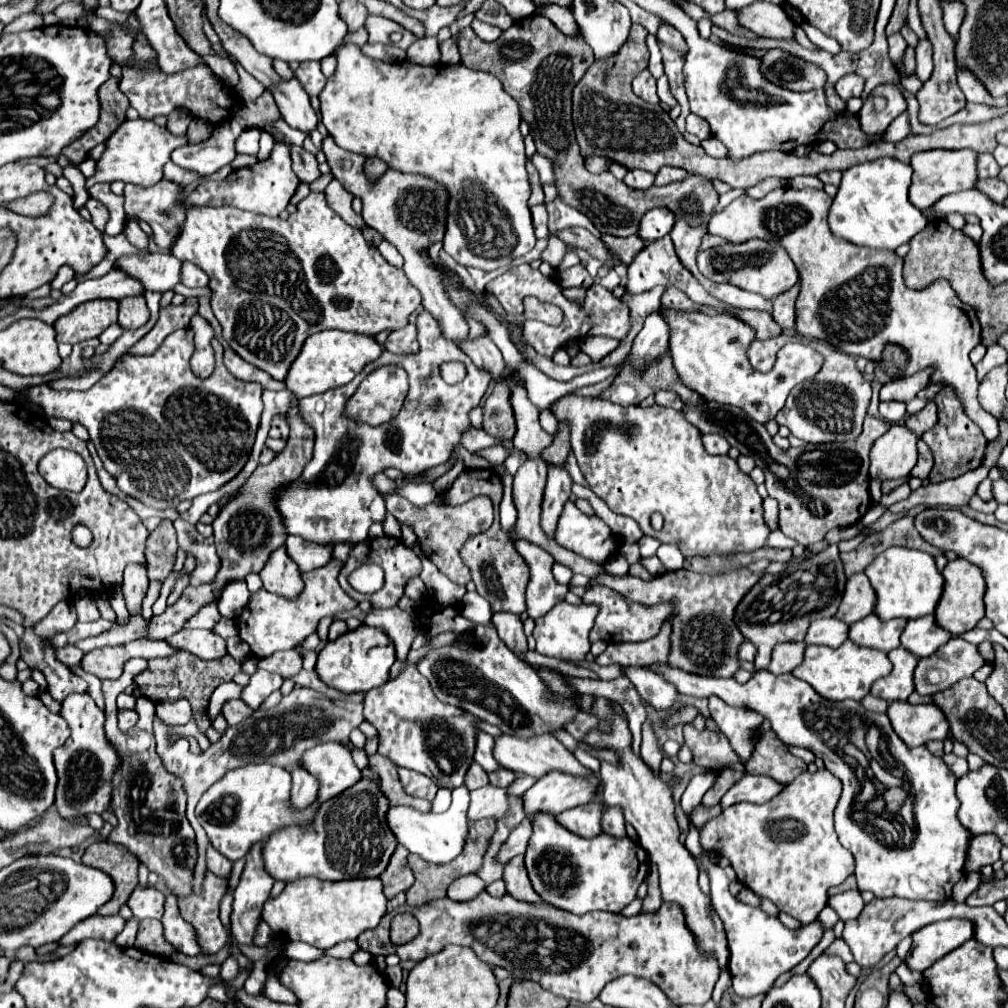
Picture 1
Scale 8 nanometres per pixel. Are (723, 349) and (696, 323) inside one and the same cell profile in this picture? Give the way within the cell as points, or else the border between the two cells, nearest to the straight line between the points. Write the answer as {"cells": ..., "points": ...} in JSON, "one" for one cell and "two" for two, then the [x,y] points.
{"cells":"one","points":[[708,339]]}

